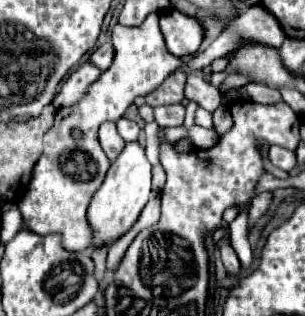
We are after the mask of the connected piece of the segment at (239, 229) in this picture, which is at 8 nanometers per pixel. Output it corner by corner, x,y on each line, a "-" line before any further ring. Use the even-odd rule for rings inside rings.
240,212
229,224
230,243
243,266
249,266
253,261
253,253
248,240
248,215

